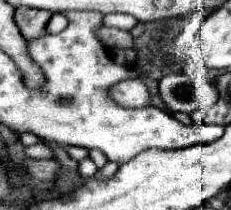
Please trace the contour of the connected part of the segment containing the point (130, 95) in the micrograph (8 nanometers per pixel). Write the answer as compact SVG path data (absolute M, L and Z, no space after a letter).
M129 78L113 84L109 88L109 98L125 108L143 108L151 106L151 94L139 78Z

